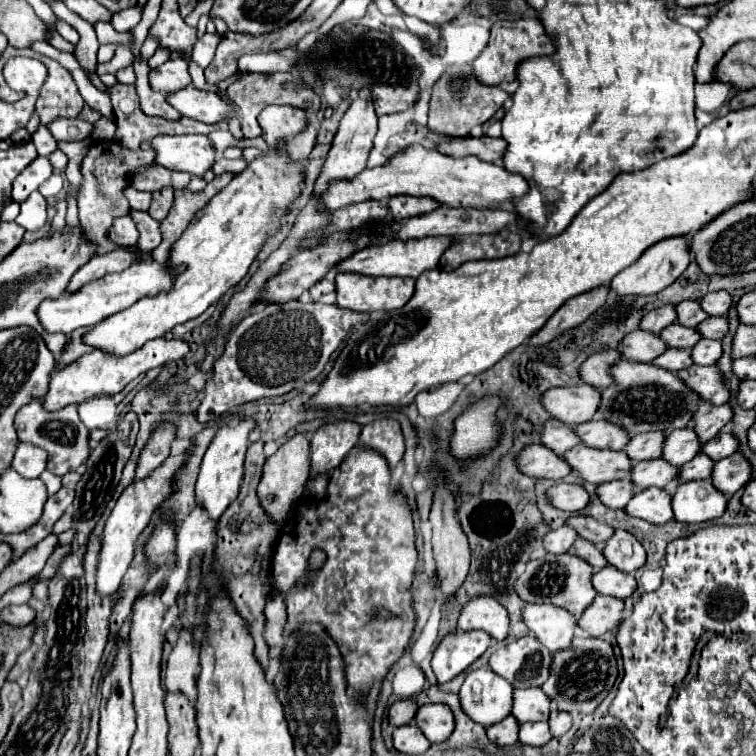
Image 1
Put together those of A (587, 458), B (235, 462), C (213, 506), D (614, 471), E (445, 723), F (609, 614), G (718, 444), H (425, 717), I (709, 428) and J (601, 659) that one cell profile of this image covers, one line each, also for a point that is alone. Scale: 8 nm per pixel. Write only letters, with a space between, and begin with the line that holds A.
A D
B C
E H
F
G
I
J

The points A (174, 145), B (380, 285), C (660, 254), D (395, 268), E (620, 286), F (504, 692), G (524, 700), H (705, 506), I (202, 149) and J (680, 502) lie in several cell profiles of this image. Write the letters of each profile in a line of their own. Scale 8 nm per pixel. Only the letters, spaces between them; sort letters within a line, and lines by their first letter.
A I
B
C E
D
F
G
H J

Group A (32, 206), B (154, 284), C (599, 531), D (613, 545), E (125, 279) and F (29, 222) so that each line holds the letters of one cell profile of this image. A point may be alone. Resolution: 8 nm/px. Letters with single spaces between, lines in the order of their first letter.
A F
B E
C
D

